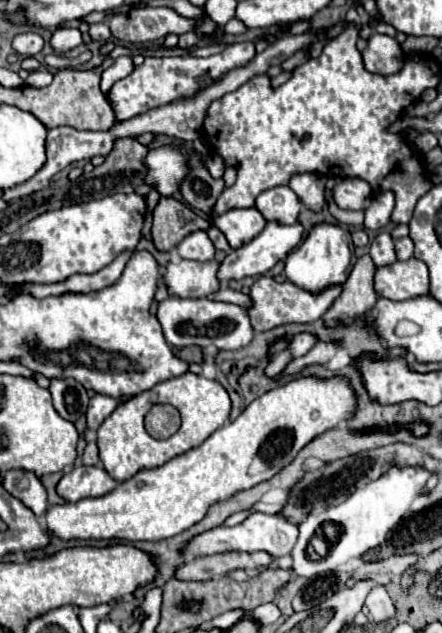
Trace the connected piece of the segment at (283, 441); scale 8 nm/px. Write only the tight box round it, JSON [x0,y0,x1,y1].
[44,377,358,541]

